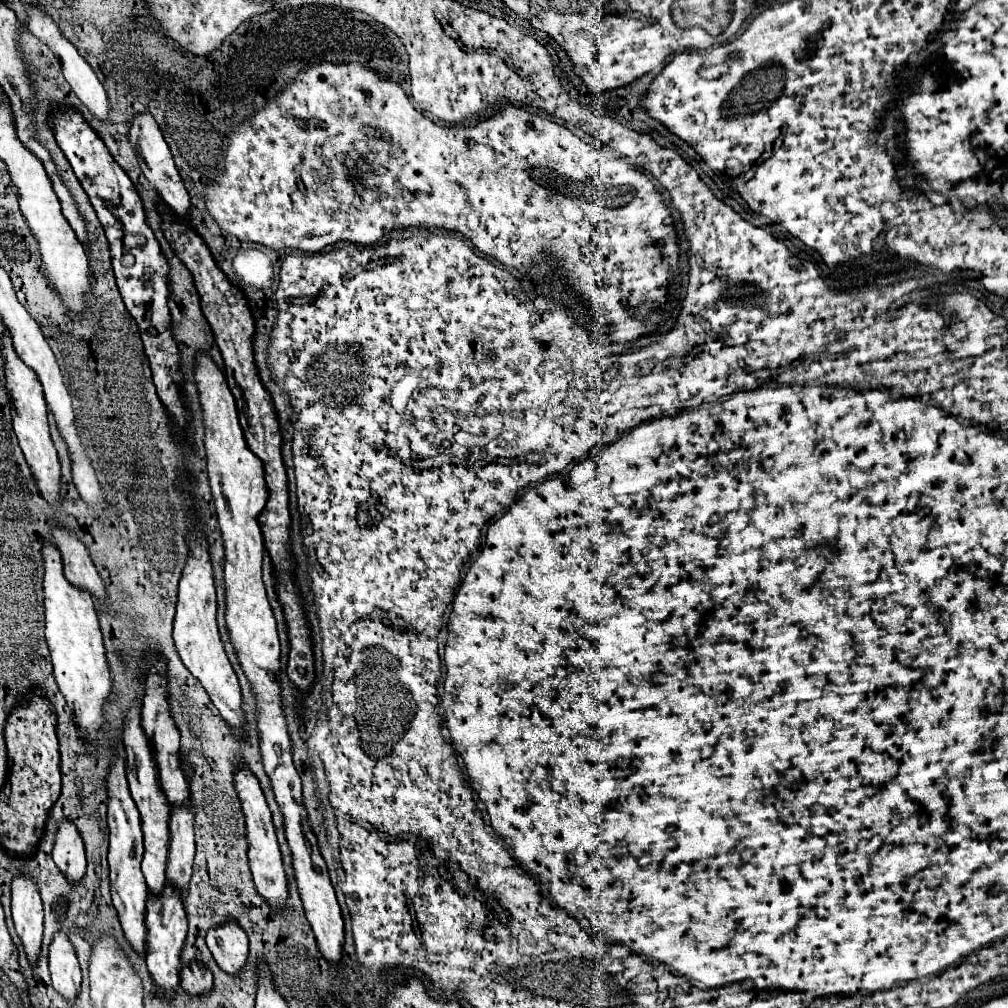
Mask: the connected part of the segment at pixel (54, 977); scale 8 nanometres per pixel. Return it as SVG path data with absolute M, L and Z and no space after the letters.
M57 933L49 947L49 971L53 989L69 1003L79 997L81 989L81 969L75 955L73 945L69 943L67 935Z

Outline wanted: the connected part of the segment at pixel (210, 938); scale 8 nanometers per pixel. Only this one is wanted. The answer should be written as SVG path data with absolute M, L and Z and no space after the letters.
M235 921L211 929L207 933L207 947L225 973L233 977L243 973L249 957L249 941L245 931Z

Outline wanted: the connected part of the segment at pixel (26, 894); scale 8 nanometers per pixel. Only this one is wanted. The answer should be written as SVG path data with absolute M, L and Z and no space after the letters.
M15 877L11 891L13 891L11 911L13 911L15 931L21 939L29 965L35 967L43 939L43 907L41 907L39 889L35 881L31 881L29 877Z

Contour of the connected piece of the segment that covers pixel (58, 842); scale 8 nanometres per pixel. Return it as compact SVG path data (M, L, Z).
M71 821L59 823L59 833L53 845L53 861L71 885L77 885L85 873L83 841Z

